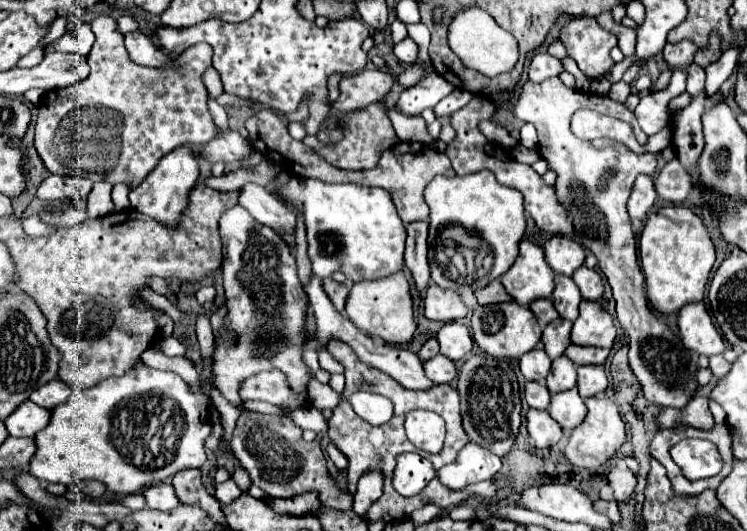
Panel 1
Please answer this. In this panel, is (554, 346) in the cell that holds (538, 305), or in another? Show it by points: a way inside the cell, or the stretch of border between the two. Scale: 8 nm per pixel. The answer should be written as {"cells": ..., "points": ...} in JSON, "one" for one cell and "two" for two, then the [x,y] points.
{"cells":"two","points":[[542,328],[545,328],[549,323],[551,323],[551,321],[558,319],[560,316]]}

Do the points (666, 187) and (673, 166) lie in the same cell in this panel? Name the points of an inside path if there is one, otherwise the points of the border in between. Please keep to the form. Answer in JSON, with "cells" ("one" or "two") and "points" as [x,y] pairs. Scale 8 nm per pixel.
{"cells":"one","points":[[665,175]]}

